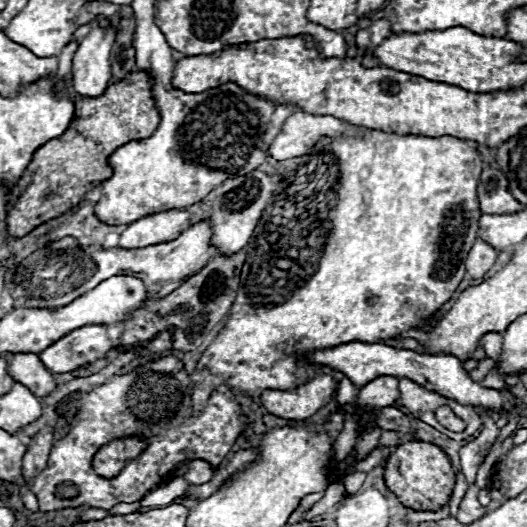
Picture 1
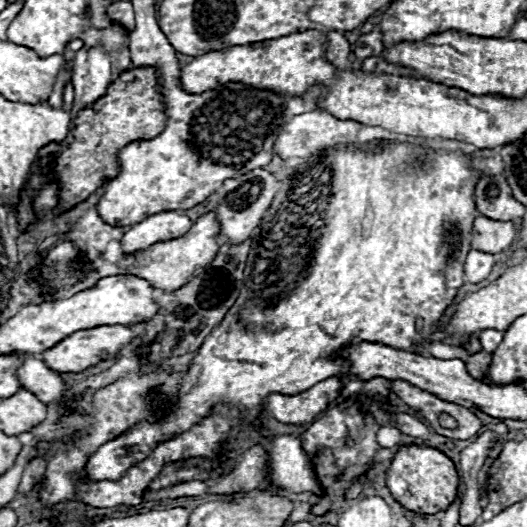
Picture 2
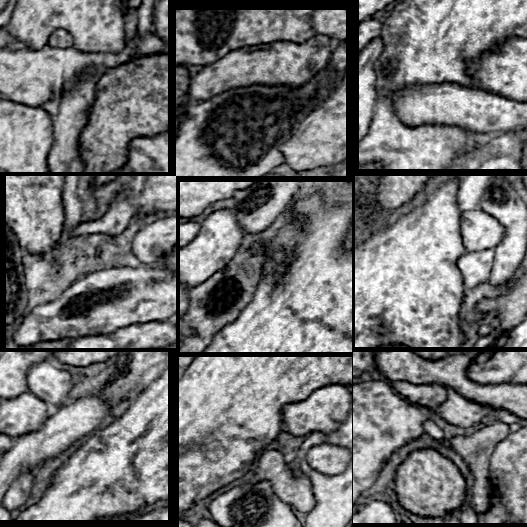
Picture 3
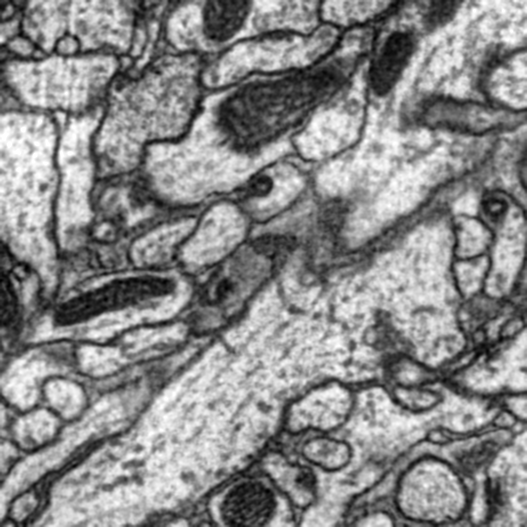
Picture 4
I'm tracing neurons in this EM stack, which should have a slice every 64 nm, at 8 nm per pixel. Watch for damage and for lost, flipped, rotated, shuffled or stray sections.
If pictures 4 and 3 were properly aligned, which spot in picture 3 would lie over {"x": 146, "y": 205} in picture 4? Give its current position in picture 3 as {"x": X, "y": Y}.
{"x": 152, "y": 202}

